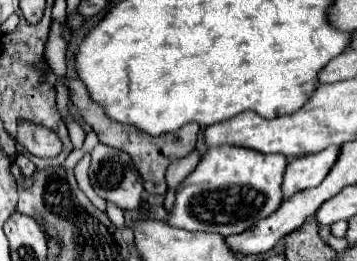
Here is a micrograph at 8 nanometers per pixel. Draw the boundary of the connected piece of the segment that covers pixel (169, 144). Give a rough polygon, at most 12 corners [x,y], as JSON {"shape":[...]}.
{"shape":[[64,78],[70,102],[98,140],[128,152],[150,194],[166,194],[164,172],[188,156],[200,126],[148,136],[110,120],[80,80]]}

